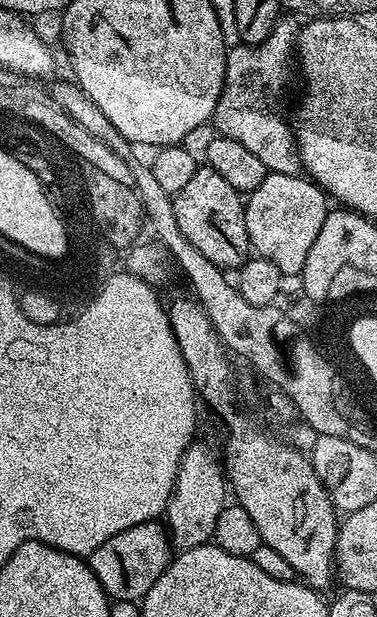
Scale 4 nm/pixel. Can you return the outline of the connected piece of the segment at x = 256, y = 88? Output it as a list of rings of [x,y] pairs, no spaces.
[[[295,16],[280,17],[269,40],[256,46],[237,45],[227,51],[227,67],[223,91],[217,100],[213,125],[222,137],[237,140],[254,152],[273,174],[299,174],[301,163],[290,121],[283,119],[283,93],[287,77],[293,74],[293,55],[297,50],[299,20]]]

